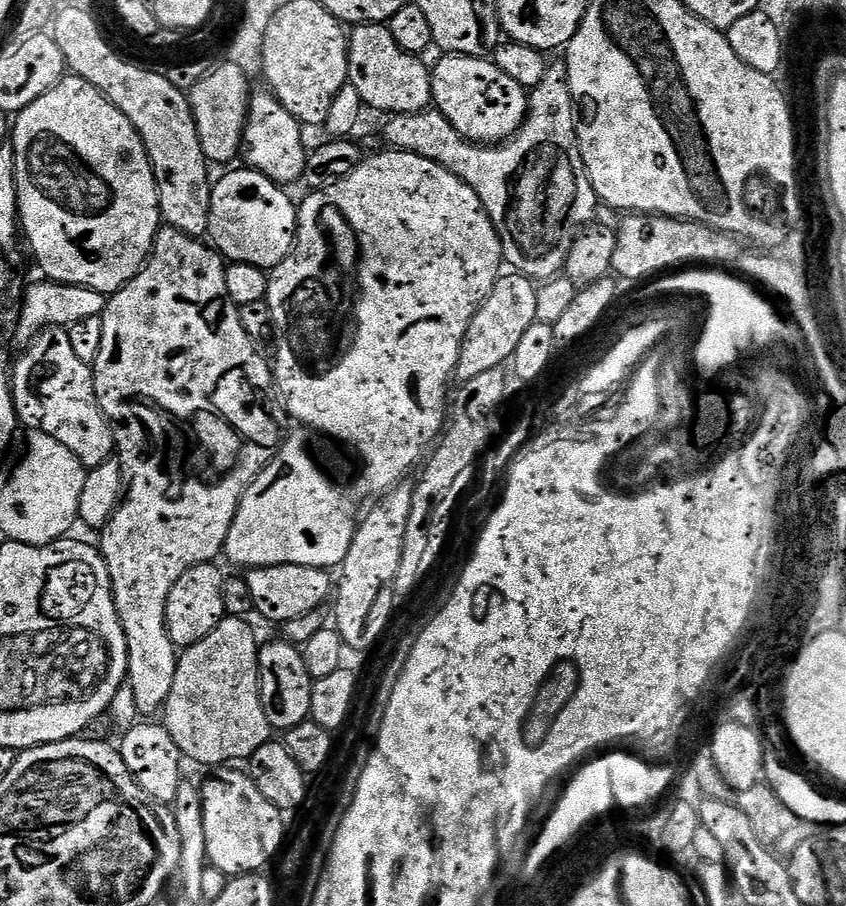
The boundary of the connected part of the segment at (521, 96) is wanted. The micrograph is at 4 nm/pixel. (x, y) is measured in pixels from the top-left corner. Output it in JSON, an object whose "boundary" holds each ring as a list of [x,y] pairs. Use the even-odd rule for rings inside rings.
{"boundary":[[[444,54],[439,57],[441,60],[431,65],[432,74],[432,99],[435,111],[441,112],[462,134],[462,138],[472,141],[481,146],[495,146],[505,140],[509,140],[517,130],[524,124],[524,119],[528,117],[528,97],[529,93],[514,78],[502,74],[498,66],[491,59],[483,56],[454,56]]]}

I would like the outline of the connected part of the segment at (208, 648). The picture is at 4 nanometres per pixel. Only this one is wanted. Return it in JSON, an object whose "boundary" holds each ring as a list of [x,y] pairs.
{"boundary":[[[232,614],[225,615],[202,642],[179,653],[162,724],[185,761],[220,764],[216,766],[236,762],[232,760],[248,762],[259,747],[273,739],[274,730],[262,710],[258,690],[259,653],[255,630]]]}

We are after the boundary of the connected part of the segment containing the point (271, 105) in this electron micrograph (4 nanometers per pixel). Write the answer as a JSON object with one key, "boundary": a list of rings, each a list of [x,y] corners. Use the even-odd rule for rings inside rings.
{"boundary":[[[267,90],[253,91],[248,102],[248,119],[245,122],[242,159],[247,167],[261,172],[266,178],[281,186],[289,186],[304,175],[306,147],[300,137],[302,125],[299,120],[278,102]]]}

